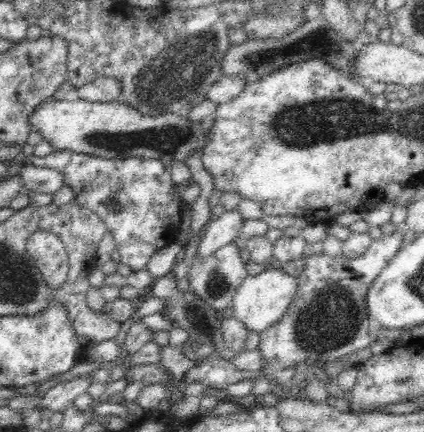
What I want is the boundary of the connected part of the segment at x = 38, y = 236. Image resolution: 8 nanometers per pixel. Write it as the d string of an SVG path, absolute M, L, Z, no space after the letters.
M36 230L27 240L27 251L50 288L58 288L66 280L68 255L57 234Z

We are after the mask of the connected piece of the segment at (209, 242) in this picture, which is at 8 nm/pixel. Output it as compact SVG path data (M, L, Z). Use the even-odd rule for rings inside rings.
M238 209L224 211L215 220L208 221L200 236L194 259L201 259L215 253L221 246L231 243L242 228L242 216Z

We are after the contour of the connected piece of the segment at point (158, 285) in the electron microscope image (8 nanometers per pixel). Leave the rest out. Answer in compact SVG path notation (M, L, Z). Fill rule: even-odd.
M182 252L178 253L178 256L174 258L172 268L170 268L164 276L155 278L155 281L152 284L152 289L150 290L152 297L165 300L163 308L159 312L174 320L176 327L186 330L187 342L197 342L200 345L211 344L214 347L214 350L218 352L220 352L220 350L226 350L221 320L216 316L216 310L208 305L208 303L204 302L201 298L198 298L198 296L196 296L190 288L187 290L178 289L178 279L176 278L173 267L181 260Z

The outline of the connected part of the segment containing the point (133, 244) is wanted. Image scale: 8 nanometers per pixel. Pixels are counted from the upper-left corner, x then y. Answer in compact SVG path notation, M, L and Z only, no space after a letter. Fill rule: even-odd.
M55 150L46 156L32 155L32 166L56 170L64 176L64 184L73 192L76 203L96 213L104 222L108 233L115 242L115 250L120 254L119 260L127 264L132 270L142 270L147 262L165 246L175 241L180 231L181 216L183 214L183 200L181 187L171 179L170 170L166 169L163 162L154 158L104 158L92 154L75 153L70 150Z

